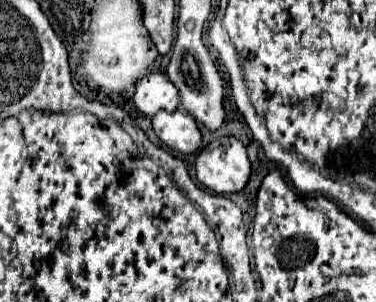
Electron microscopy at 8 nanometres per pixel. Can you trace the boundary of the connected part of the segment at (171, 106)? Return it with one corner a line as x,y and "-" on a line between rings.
150,73
138,83
134,103
142,113
152,117
160,109
176,111
180,103
180,93
164,73

